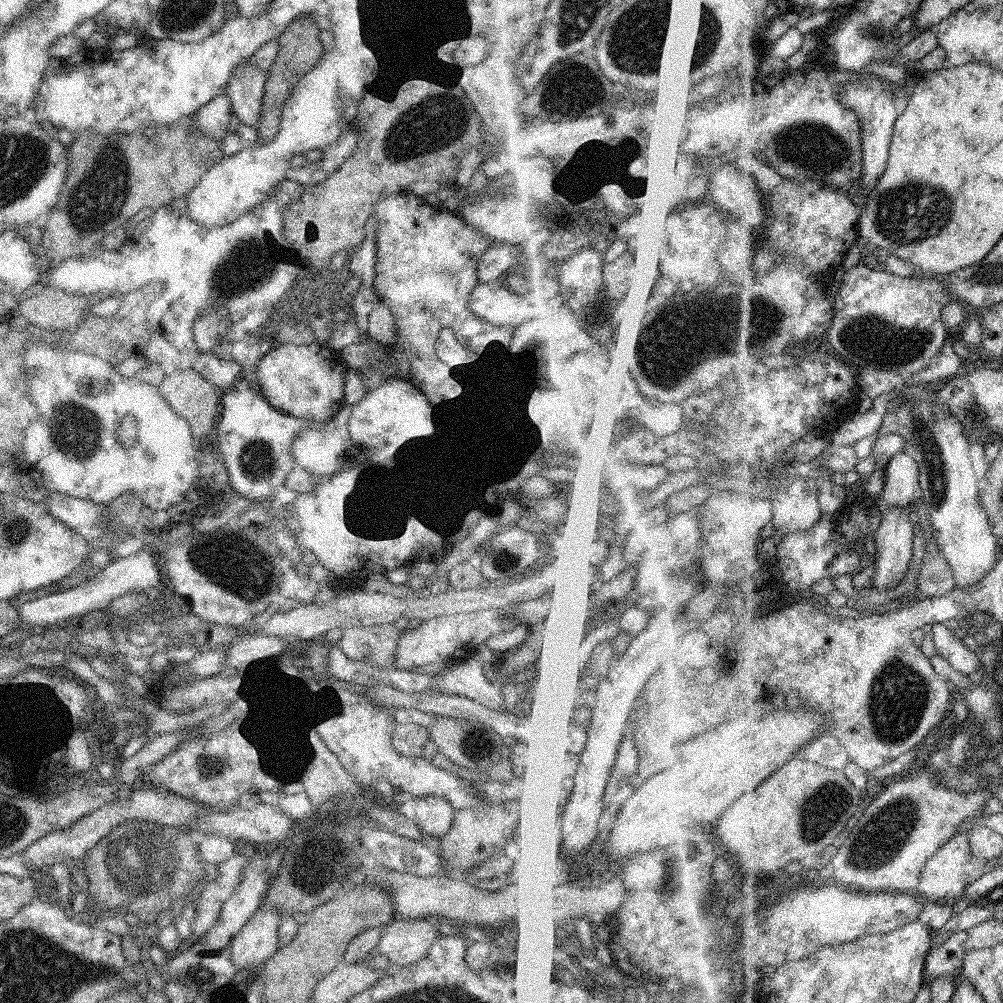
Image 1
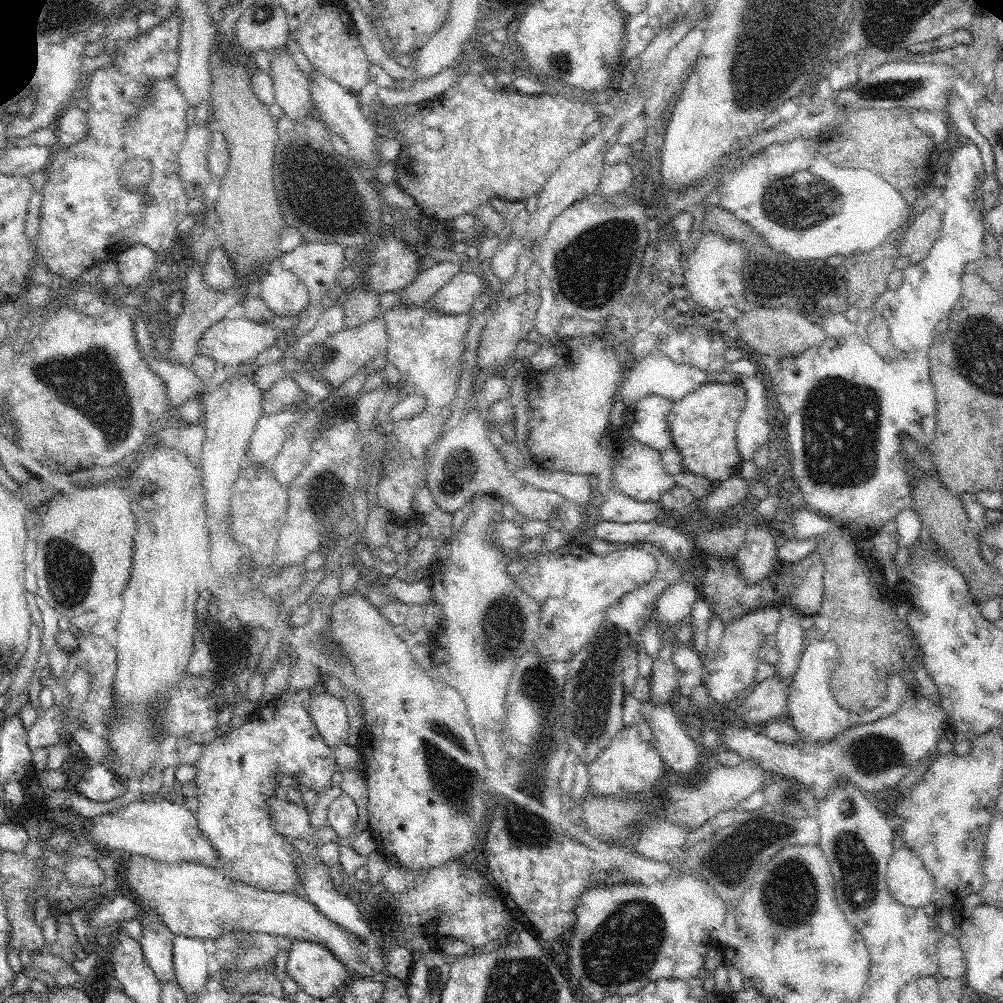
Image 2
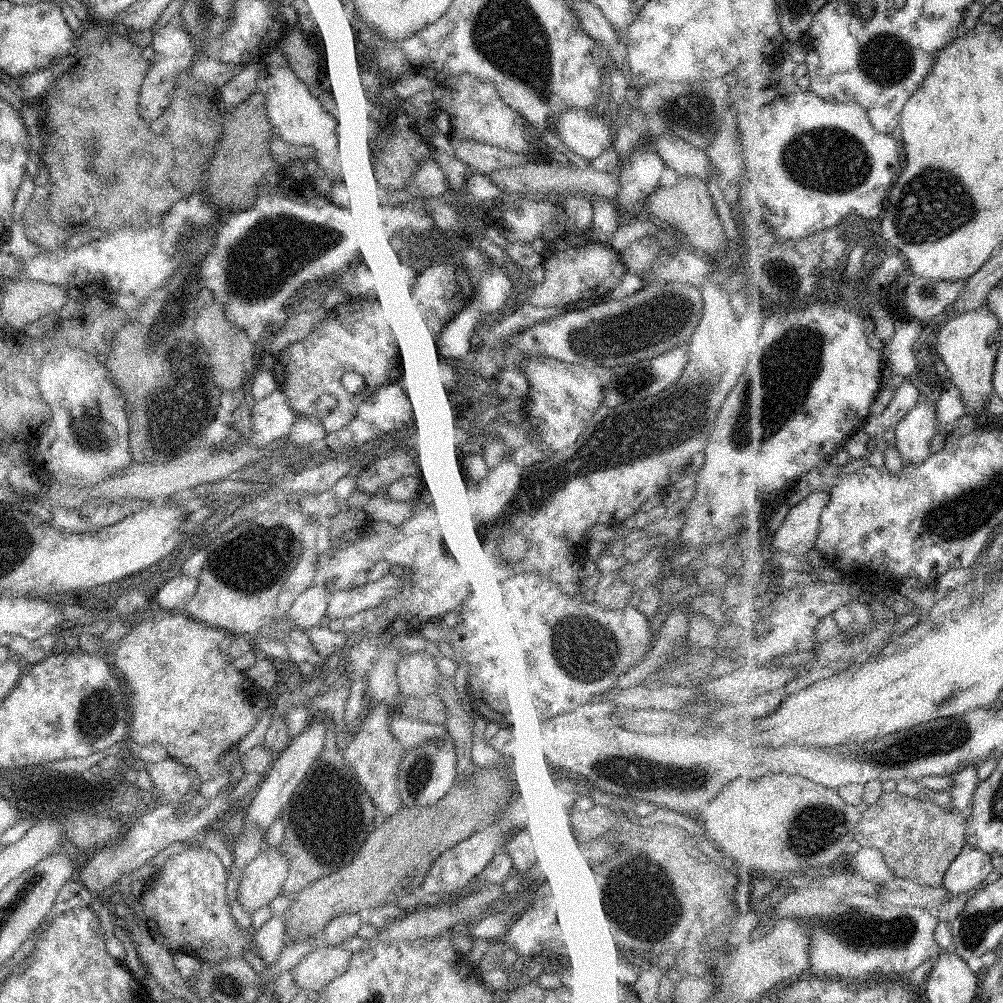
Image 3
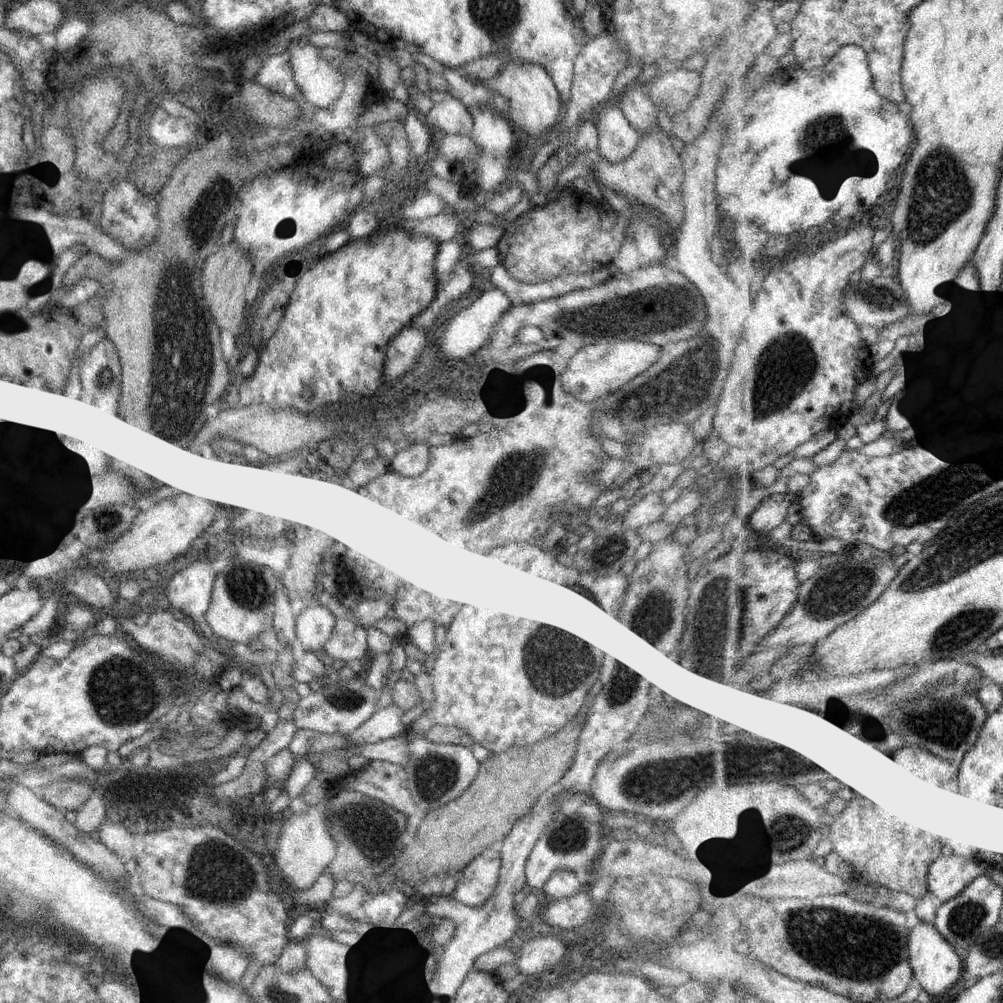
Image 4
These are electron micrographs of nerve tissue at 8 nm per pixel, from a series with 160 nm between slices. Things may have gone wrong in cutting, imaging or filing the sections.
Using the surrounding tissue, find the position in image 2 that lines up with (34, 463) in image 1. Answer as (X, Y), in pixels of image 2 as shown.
(790, 148)

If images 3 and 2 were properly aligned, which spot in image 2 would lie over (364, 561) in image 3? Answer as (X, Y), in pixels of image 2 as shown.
(523, 350)

